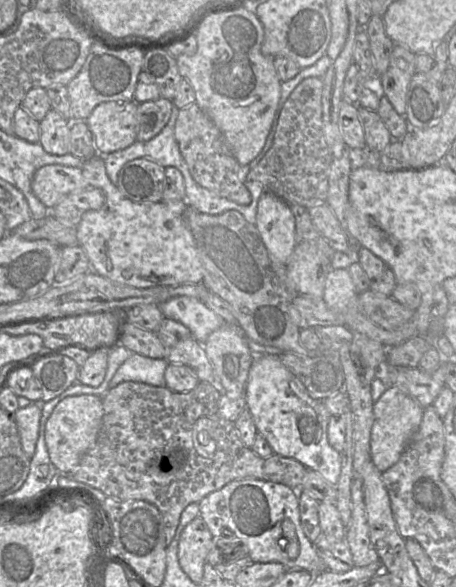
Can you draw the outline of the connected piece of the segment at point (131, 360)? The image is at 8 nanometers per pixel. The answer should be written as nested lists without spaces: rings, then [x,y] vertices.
[[[133,353],[115,372],[109,382],[110,388],[129,381],[164,387],[164,374],[168,365],[165,359],[154,359]]]

